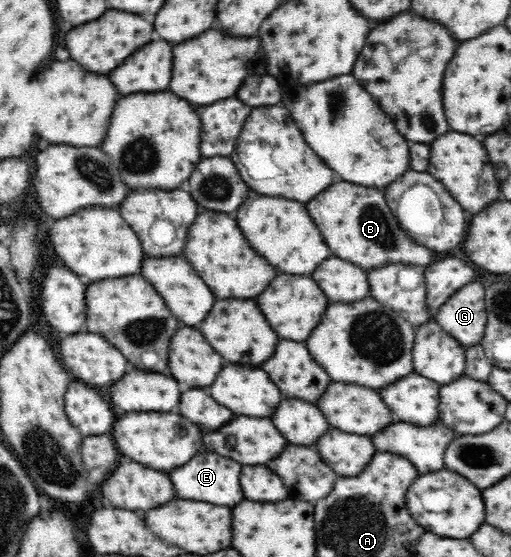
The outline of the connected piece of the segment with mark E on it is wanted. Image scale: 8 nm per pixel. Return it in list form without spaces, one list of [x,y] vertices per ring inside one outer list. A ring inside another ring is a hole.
[[[202,452],[194,456],[188,464],[172,470],[172,482],[176,484],[176,492],[180,498],[200,500],[220,506],[236,506],[244,500],[244,490],[240,484],[240,472],[242,472],[240,468],[242,464],[232,458],[224,458],[216,452]]]

